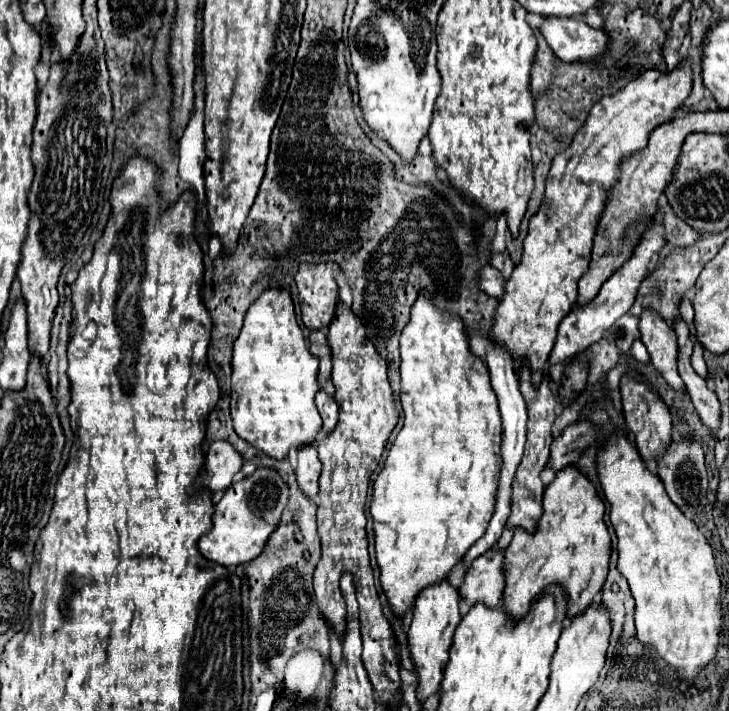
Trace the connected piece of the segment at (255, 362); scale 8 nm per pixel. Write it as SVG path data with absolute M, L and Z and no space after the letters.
M275 290L259 296L245 314L243 332L233 348L233 378L231 378L231 420L239 438L259 448L263 454L283 460L291 448L299 450L297 484L301 492L315 500L321 462L317 448L303 448L317 442L321 416L315 406L319 360L305 344L303 332L295 318L295 308L289 292Z

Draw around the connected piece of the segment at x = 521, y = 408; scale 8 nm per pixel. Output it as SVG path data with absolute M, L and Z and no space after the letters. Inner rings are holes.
M489 342L489 352L487 352L487 368L489 368L489 374L491 374L491 386L499 398L499 410L501 410L501 418L503 418L503 444L501 444L501 460L503 460L503 466L501 466L501 474L499 474L499 492L497 492L497 500L495 500L495 512L489 520L489 526L487 526L487 532L481 540L477 540L471 550L465 554L463 558L463 564L469 566L475 558L479 558L481 554L485 554L487 550L491 550L495 546L495 542L499 540L501 532L503 532L503 526L507 522L507 516L511 512L511 506L509 506L509 498L511 498L511 480L515 476L515 468L519 466L519 460L523 456L523 446L525 446L525 432L527 432L527 408L525 408L525 400L519 392L519 380L515 376L515 370L513 370L513 362L511 362L511 356L507 356L507 352L503 352L503 348L495 348L495 344Z

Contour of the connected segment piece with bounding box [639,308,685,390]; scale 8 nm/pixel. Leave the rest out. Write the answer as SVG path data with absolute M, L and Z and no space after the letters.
M647 308L639 320L639 332L653 366L661 372L667 384L673 390L685 390L681 376L677 374L677 340L673 328L655 310Z

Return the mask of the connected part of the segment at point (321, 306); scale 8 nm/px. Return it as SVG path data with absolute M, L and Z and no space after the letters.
M335 262L301 264L295 274L295 284L299 290L301 318L309 330L321 330L329 326L335 316L339 286L333 272L339 266Z

